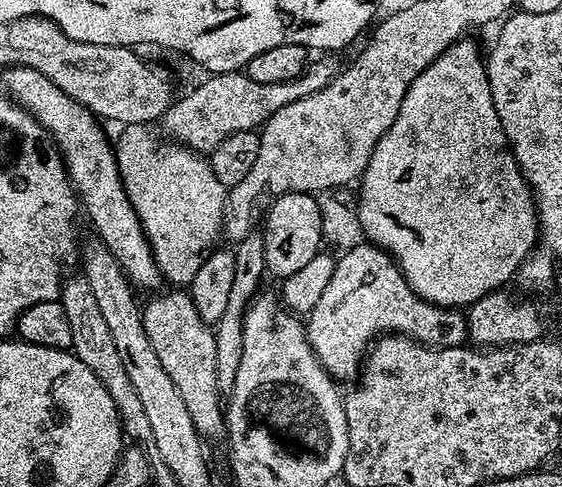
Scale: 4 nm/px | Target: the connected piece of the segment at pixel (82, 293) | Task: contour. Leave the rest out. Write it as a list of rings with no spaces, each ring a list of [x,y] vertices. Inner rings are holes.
[[[76,276],[68,277],[61,286],[61,301],[65,308],[65,316],[69,316],[69,328],[73,331],[71,350],[105,384],[105,392],[113,396],[113,404],[119,412],[119,420],[123,433],[132,443],[151,444],[153,443],[153,428],[149,428],[149,420],[145,417],[145,408],[141,399],[137,397],[137,388],[129,381],[129,375],[125,372],[125,364],[121,360],[117,347],[113,344],[113,336],[109,333],[104,318],[101,316],[101,307],[89,288],[86,278]]]

